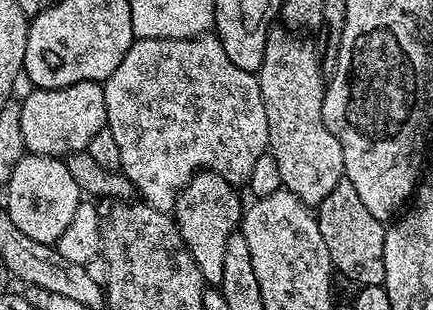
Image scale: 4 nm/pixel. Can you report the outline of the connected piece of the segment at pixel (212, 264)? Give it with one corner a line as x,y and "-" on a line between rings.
201,171
188,180
186,187
180,192
176,200
174,220
178,231
190,251
194,263
198,263
198,271
202,271
205,282
212,287
219,287
222,283
226,239
230,239
230,235
237,232
242,225
242,204
240,205
240,197
236,193
239,193
237,186
230,184
226,179
222,179
222,175

